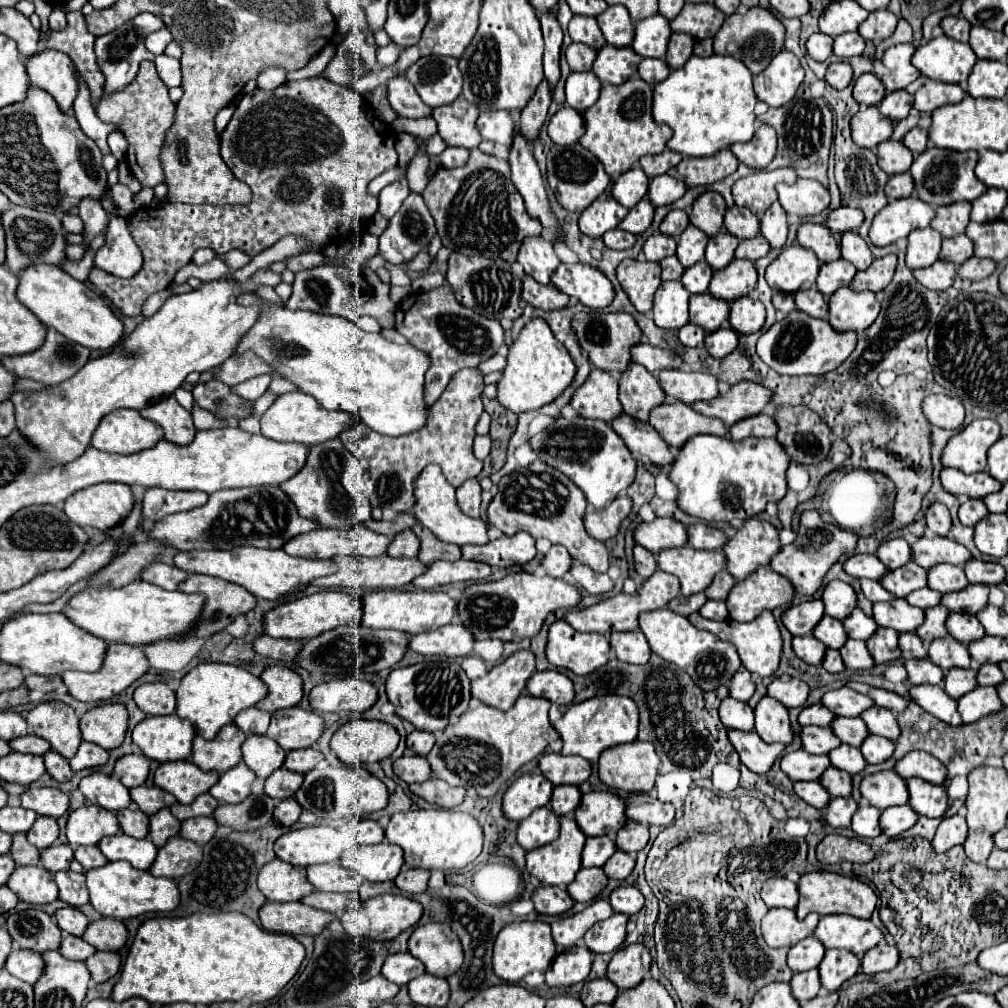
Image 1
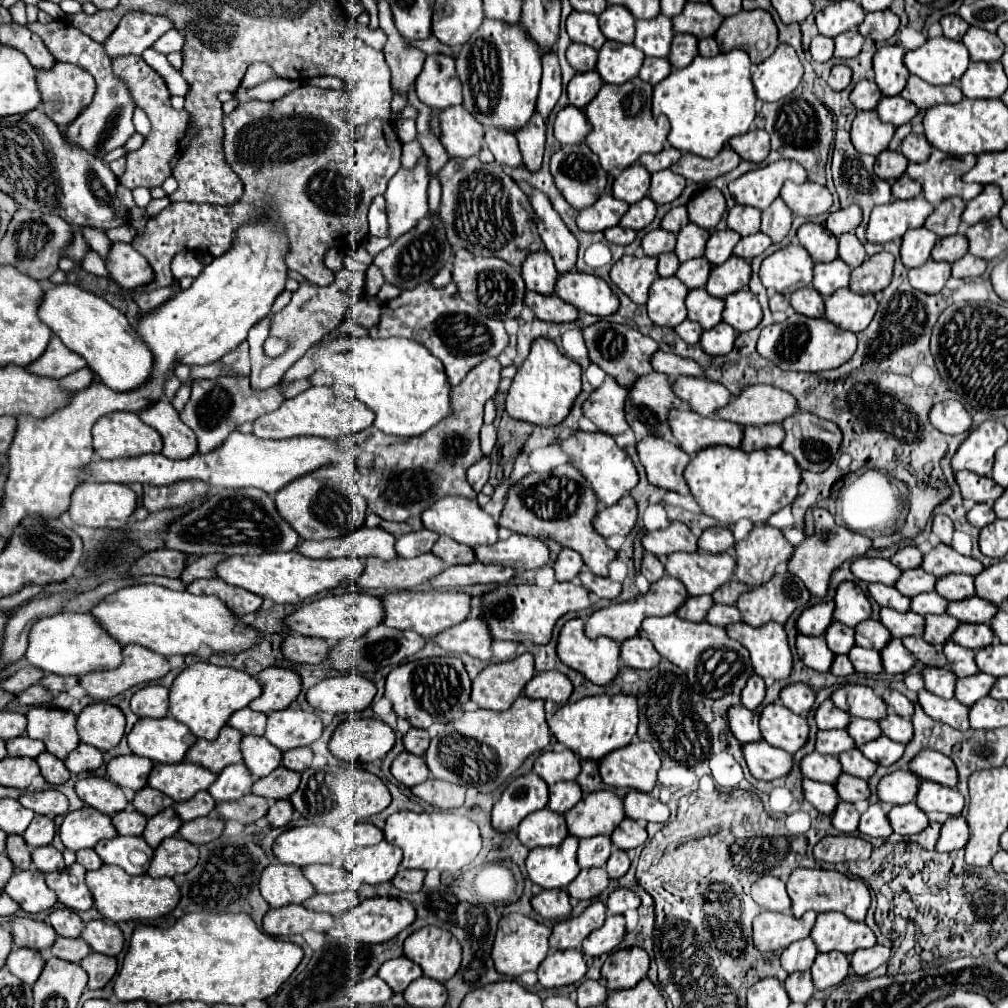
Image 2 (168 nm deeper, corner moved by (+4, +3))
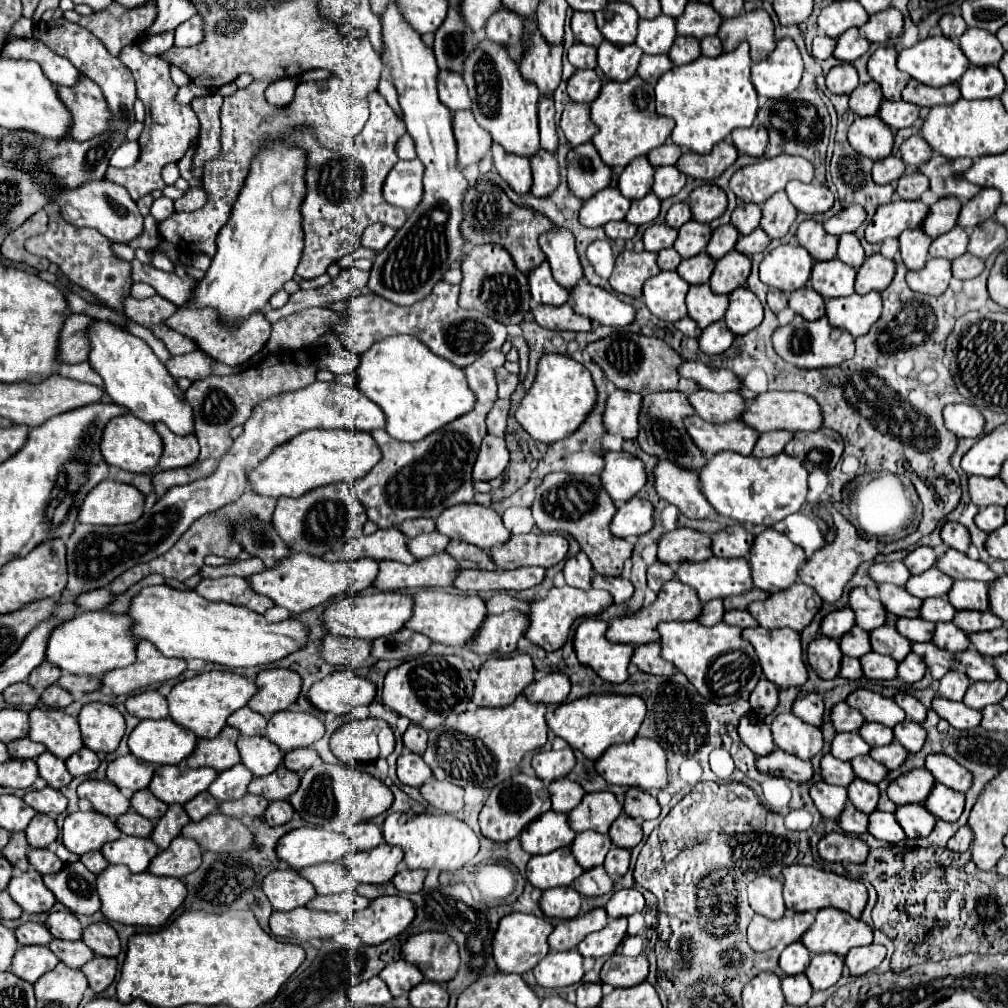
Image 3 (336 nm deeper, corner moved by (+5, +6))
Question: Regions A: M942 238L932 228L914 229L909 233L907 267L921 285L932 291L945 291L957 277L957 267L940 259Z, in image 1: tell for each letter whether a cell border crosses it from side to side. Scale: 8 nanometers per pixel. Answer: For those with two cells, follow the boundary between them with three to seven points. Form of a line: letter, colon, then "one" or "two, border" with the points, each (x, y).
A: two, border (939, 259), (929, 266), (912, 270)

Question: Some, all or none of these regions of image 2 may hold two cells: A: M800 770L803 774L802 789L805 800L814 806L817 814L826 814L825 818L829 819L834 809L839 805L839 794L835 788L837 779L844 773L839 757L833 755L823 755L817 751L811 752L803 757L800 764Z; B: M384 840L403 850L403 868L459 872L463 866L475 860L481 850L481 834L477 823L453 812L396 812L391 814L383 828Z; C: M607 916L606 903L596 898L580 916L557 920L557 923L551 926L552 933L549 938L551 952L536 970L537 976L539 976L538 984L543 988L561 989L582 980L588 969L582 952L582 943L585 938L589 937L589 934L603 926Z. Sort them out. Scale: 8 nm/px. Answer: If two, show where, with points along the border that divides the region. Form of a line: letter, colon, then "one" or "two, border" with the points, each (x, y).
A: two, border (804, 778), (808, 777), (834, 785)
B: one
C: two, border (581, 949), (569, 948), (553, 950), (551, 952)

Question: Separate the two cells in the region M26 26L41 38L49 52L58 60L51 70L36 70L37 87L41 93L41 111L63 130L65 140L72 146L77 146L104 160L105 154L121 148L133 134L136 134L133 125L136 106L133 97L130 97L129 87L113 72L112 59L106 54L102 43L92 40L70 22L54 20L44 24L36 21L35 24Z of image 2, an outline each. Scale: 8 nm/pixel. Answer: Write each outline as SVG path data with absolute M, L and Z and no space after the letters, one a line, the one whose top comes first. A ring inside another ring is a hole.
M54 20L44 24L36 21L35 24L26 24L26 26L41 38L58 62L76 64L91 73L95 79L96 92L92 102L85 107L77 119L74 119L74 122L63 130L63 133L65 140L72 146L77 146L104 160L105 154L121 148L133 134L136 134L135 125L133 125L136 106L133 97L130 97L129 87L113 72L112 59L106 54L102 43L92 40L70 22Z
M56 62L51 70L36 70L37 87L41 93L40 109L61 130L70 123L92 102L96 92L96 82L91 73L76 64Z

